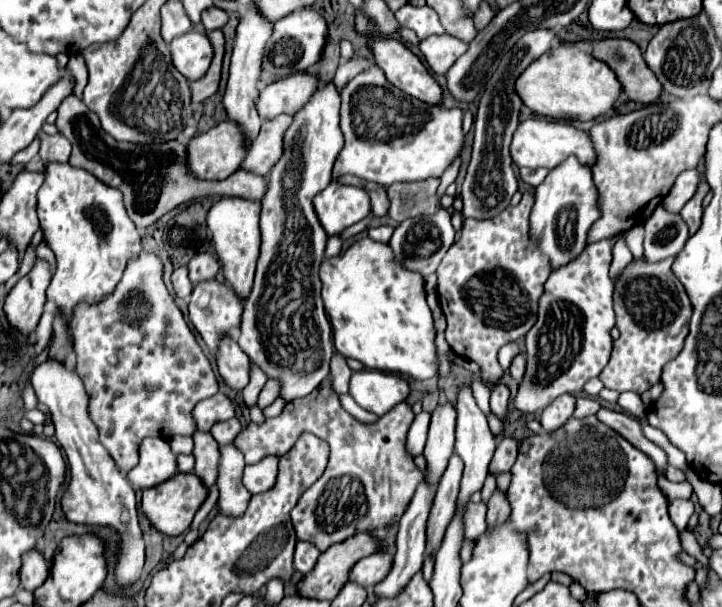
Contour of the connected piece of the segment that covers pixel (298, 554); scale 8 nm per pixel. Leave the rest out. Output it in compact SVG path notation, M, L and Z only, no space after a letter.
M297 541L297 547L295 547L295 561L293 561L293 565L295 565L295 571L299 571L299 573L309 573L309 571L313 571L313 567L315 567L315 563L317 563L317 559L319 559L319 549L315 549L315 545L311 545L311 543L305 543L305 541Z

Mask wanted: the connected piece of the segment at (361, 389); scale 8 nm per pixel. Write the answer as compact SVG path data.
M359 371L351 377L349 393L363 409L383 417L387 411L391 411L391 407L407 401L411 389L409 383L397 375Z

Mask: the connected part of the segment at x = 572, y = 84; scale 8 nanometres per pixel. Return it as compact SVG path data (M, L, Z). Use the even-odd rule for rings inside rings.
M573 45L551 47L547 55L543 55L523 71L523 75L515 83L515 89L525 107L529 107L533 113L563 121L597 119L615 109L623 91L611 67Z

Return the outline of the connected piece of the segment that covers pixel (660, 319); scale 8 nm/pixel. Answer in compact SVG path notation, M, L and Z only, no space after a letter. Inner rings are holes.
M635 259L631 267L627 267L625 273L615 281L613 301L621 337L613 343L611 359L599 375L607 389L617 393L635 391L641 395L651 385L659 383L663 367L683 349L689 331L691 303L685 287L671 273L671 263L673 259L663 259L659 263Z

